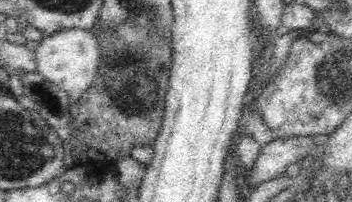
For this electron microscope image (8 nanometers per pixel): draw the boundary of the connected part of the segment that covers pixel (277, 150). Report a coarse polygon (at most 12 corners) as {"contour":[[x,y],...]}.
{"contour":[[279,137],[249,168],[250,186],[281,177],[308,155],[312,137]]}

